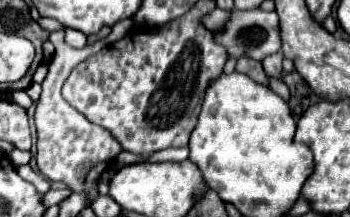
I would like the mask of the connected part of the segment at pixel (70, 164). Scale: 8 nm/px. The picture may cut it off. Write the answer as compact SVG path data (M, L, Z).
M124 19L122 22L116 23L112 27L112 32L92 44L92 46L84 46L84 48L70 48L66 42L64 42L64 28L62 30L56 30L56 32L50 32L50 42L56 46L56 54L48 66L48 76L46 80L42 82L42 94L36 102L36 112L34 112L34 124L36 124L36 130L38 130L38 168L40 172L48 178L48 180L54 180L54 182L64 182L68 188L72 188L74 192L82 192L86 190L90 200L94 196L98 196L96 192L96 184L98 184L98 178L100 174L110 166L110 162L122 152L120 144L114 140L114 136L110 136L110 132L106 132L104 128L98 128L96 124L90 124L80 112L76 112L60 94L62 90L62 84L64 80L68 78L70 70L86 60L88 56L92 56L94 52L98 52L102 46L108 46L118 40L124 38L133 27L132 19Z

